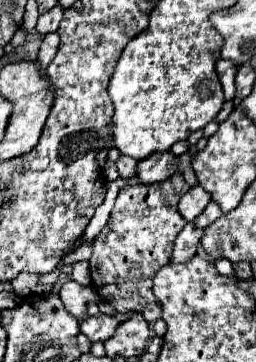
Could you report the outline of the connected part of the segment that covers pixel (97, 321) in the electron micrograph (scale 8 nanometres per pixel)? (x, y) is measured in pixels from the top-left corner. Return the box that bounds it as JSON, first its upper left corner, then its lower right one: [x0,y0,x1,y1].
[81,314,117,342]

